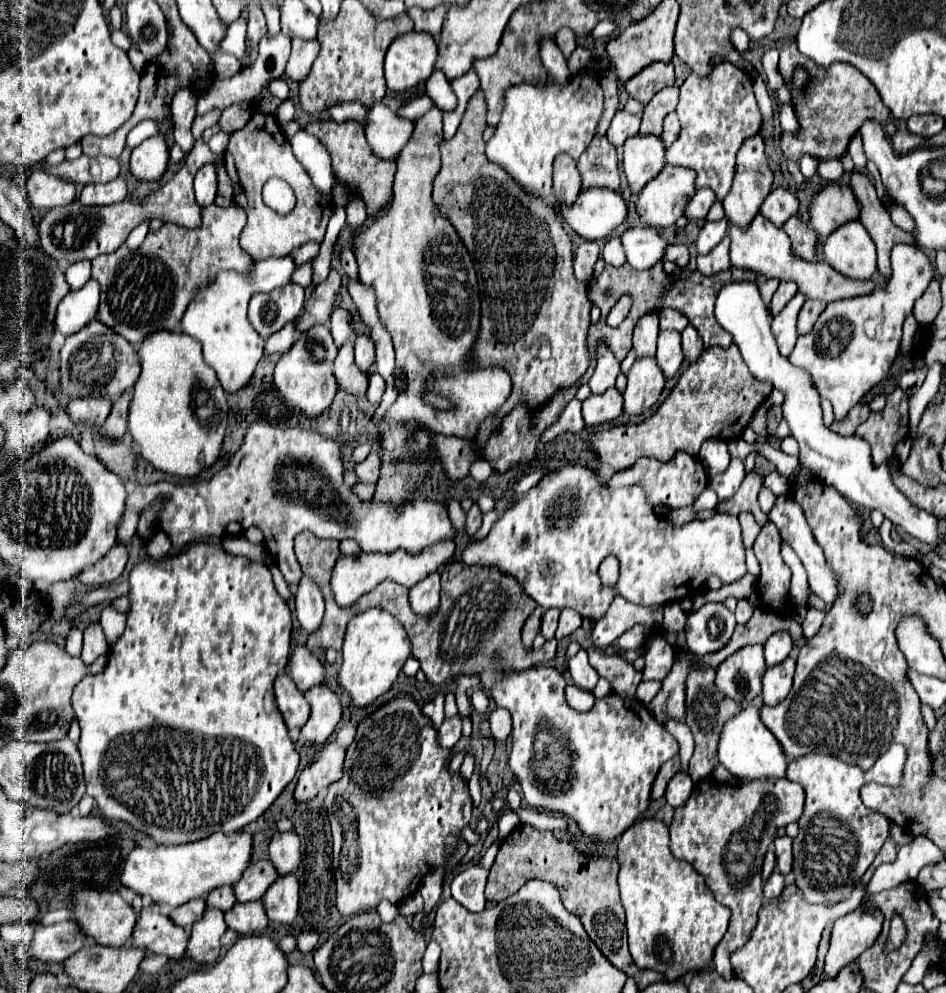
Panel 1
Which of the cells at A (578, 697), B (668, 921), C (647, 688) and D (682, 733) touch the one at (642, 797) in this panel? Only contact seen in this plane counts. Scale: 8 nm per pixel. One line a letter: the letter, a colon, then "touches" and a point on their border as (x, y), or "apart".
A: touches (575, 707)
B: touches (628, 827)
C: touches (641, 702)
D: touches (673, 738)

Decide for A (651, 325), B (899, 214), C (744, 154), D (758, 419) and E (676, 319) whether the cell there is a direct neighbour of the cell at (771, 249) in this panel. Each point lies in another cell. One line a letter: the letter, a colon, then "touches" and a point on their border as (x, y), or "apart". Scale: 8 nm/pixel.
A: apart
B: apart
C: touches (748, 226)
D: apart
E: apart

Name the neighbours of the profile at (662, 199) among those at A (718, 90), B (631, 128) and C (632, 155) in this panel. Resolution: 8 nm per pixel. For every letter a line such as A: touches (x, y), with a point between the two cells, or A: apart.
A: touches (688, 169)
B: apart
C: touches (650, 180)

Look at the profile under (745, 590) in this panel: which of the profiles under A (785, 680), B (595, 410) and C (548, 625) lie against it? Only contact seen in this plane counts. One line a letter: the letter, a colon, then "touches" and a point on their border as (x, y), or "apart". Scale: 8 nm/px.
A: apart
B: apart
C: apart

